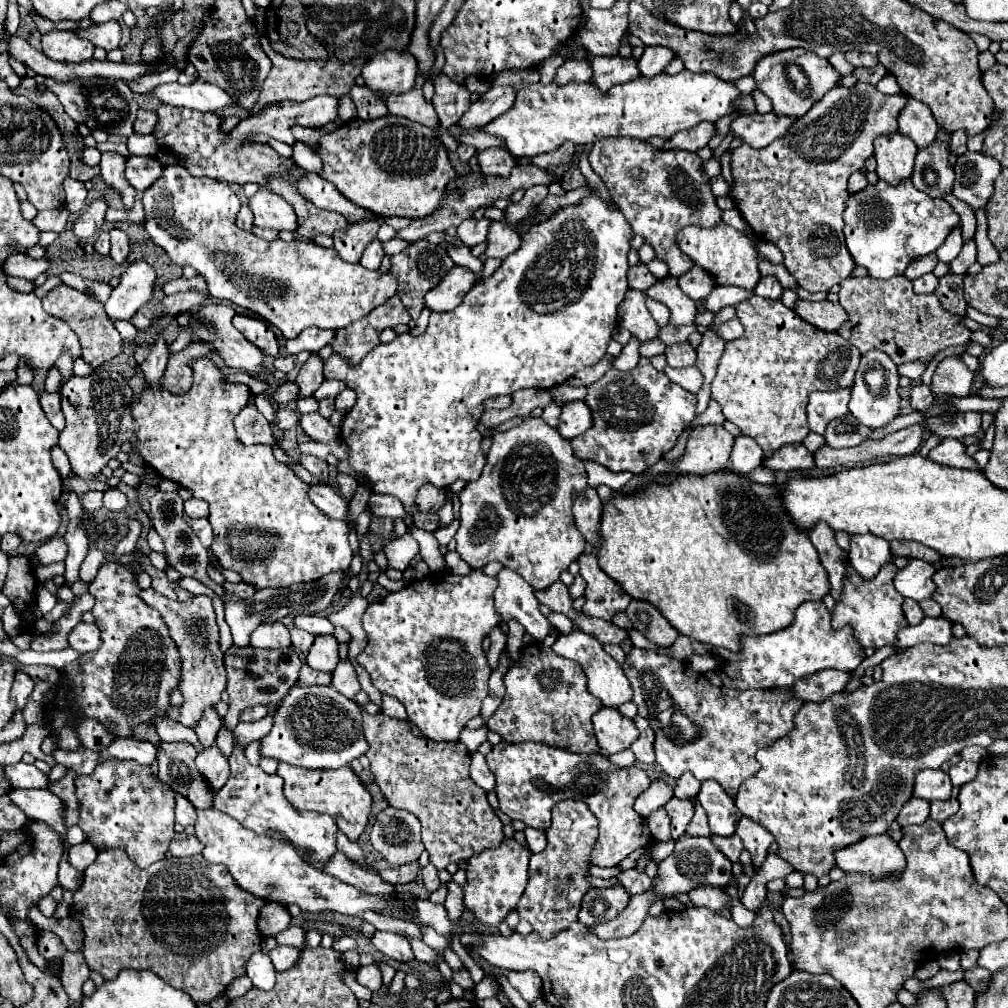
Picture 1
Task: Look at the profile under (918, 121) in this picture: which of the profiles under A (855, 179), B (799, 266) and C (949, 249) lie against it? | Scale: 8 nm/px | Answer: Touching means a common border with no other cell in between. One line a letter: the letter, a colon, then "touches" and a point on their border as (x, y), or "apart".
A: apart
B: touches (899, 111)
C: apart

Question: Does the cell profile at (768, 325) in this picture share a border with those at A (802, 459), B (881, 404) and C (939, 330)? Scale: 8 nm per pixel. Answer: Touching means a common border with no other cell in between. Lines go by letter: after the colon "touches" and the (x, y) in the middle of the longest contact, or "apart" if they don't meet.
A: touches (782, 447)
B: touches (856, 370)
C: touches (849, 342)

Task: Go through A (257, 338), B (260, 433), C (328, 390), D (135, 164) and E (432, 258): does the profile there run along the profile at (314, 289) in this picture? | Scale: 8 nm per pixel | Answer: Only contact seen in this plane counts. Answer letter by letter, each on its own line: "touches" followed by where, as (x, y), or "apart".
A: touches (266, 321)
B: apart
C: apart
D: touches (155, 180)
E: touches (396, 279)

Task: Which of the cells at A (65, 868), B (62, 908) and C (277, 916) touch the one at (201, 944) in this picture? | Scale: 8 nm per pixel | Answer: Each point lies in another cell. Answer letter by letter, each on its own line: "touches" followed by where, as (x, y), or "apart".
A: touches (81, 883)
B: touches (72, 904)
C: touches (257, 921)

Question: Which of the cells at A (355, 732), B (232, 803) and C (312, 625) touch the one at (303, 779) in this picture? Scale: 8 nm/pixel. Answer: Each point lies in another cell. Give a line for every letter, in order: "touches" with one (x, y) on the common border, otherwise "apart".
A: touches (312, 768)
B: touches (304, 810)
C: apart

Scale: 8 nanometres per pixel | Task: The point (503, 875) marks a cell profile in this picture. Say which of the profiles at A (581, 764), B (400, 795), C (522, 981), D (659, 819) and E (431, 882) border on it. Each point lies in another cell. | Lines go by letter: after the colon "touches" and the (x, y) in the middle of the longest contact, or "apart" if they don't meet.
A: apart
B: touches (483, 850)
C: apart
D: apart
E: apart

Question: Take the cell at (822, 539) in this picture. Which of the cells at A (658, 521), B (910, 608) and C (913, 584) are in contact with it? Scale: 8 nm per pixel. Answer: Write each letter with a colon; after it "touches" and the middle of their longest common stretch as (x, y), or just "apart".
A: touches (819, 561)
B: apart
C: apart

